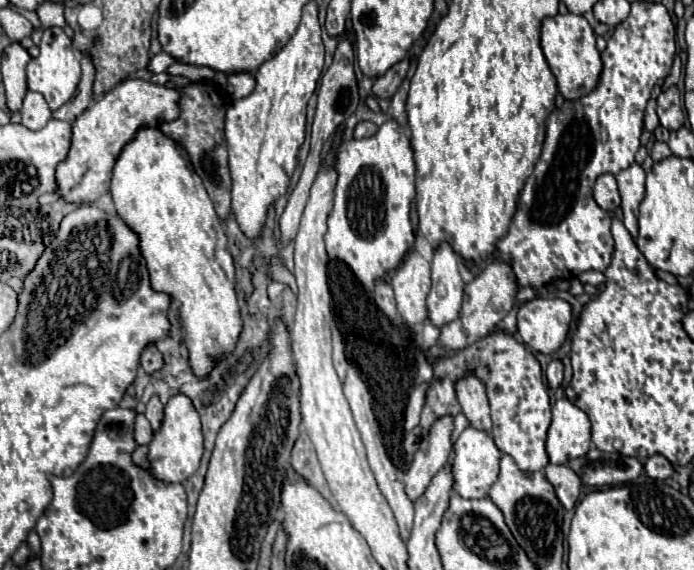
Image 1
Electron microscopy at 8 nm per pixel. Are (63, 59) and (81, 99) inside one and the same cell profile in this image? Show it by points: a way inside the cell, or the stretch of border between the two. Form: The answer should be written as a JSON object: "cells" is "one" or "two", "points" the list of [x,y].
{"cells":"two","points":[[52,112],[60,109],[67,101],[70,101],[77,90],[82,77],[79,55]]}

